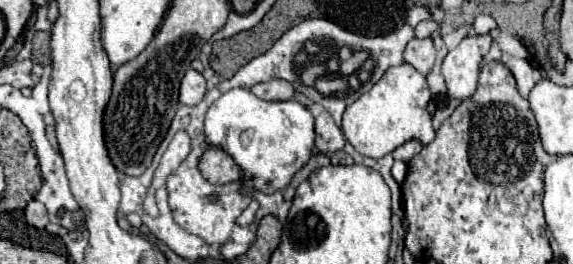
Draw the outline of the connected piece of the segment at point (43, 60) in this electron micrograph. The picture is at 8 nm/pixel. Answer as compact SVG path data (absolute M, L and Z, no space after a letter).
M36 32L32 38L34 60L42 66L50 64L50 32Z

